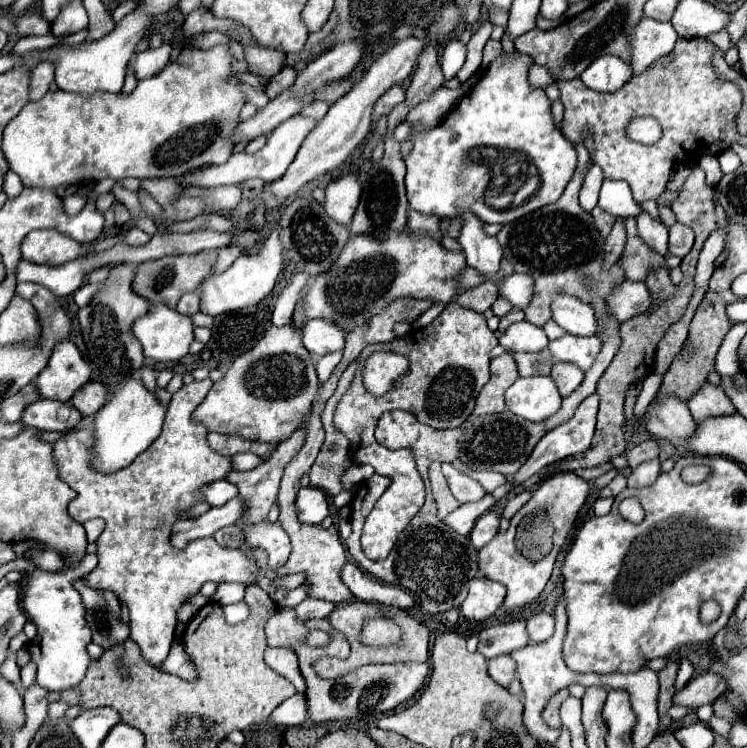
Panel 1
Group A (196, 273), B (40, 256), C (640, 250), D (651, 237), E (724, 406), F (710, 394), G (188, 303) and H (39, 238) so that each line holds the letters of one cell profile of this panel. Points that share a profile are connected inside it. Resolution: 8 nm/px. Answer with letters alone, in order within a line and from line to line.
A
B H
C
D
E F
G

